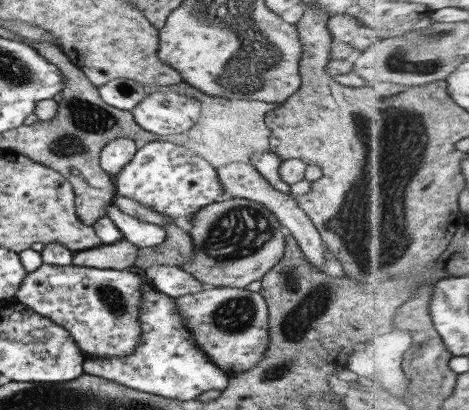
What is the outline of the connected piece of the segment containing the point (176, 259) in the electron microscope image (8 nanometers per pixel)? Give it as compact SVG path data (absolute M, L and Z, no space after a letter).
M166 223L162 226L166 230L165 244L154 245L154 250L162 254L162 264L166 266L184 263L192 257L192 240L188 233L183 232L174 223Z

